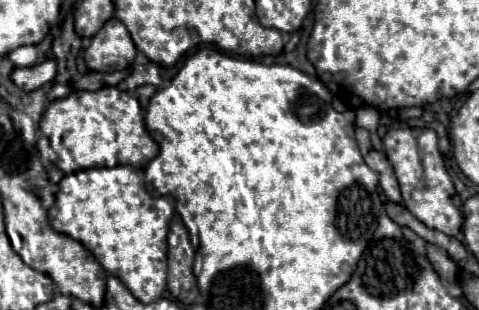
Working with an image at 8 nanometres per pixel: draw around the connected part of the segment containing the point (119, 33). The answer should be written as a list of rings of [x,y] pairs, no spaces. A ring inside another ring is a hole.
[[[111,18],[105,22],[101,32],[93,36],[91,46],[85,50],[85,62],[89,70],[95,72],[115,72],[125,70],[133,64],[137,48],[127,32],[127,28]]]

